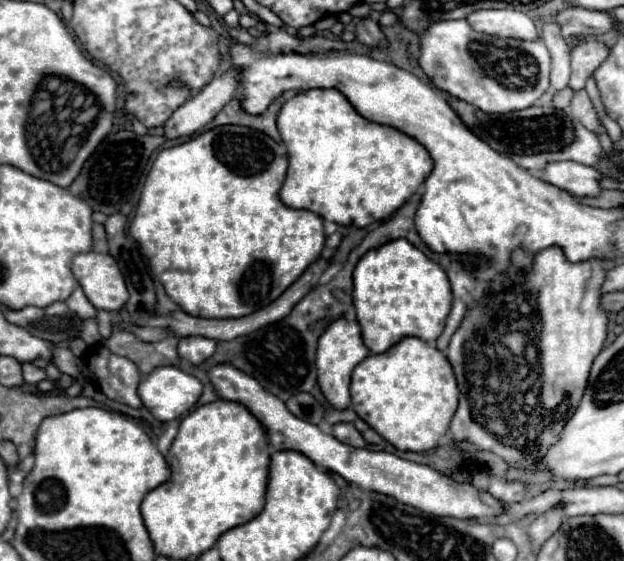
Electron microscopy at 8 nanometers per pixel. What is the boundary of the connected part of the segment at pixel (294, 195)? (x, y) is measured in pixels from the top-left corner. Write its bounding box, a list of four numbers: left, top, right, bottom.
[277,89,433,227]

